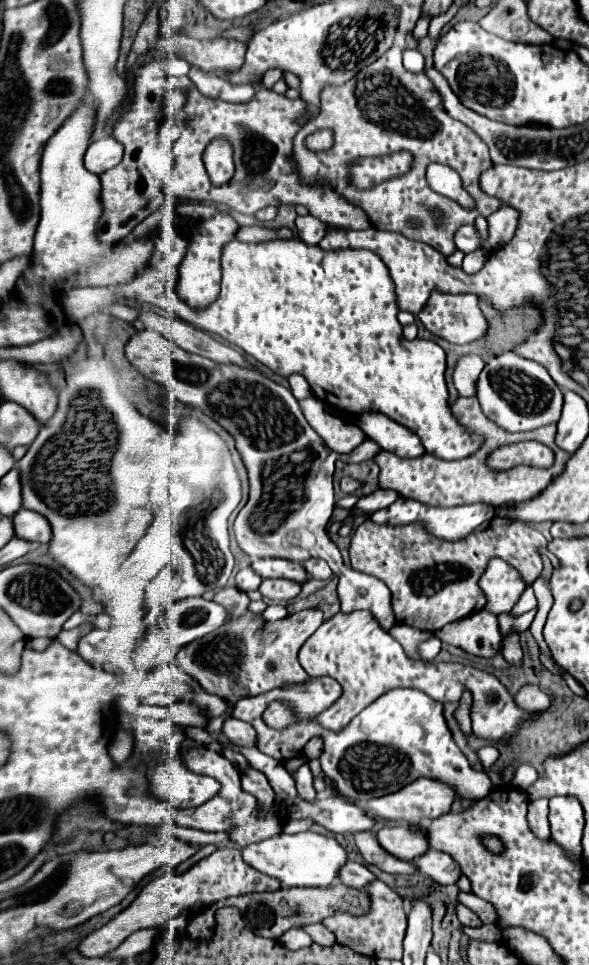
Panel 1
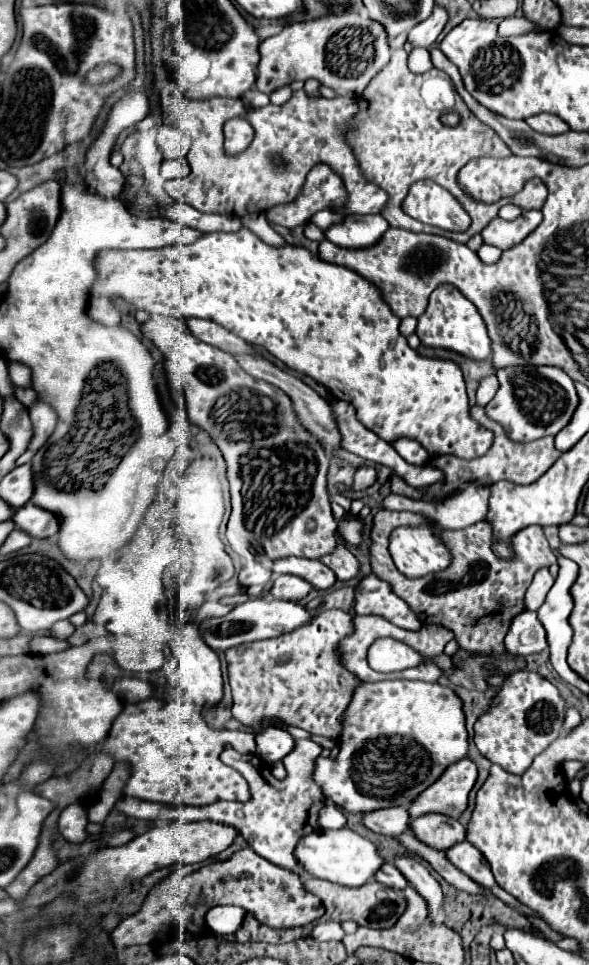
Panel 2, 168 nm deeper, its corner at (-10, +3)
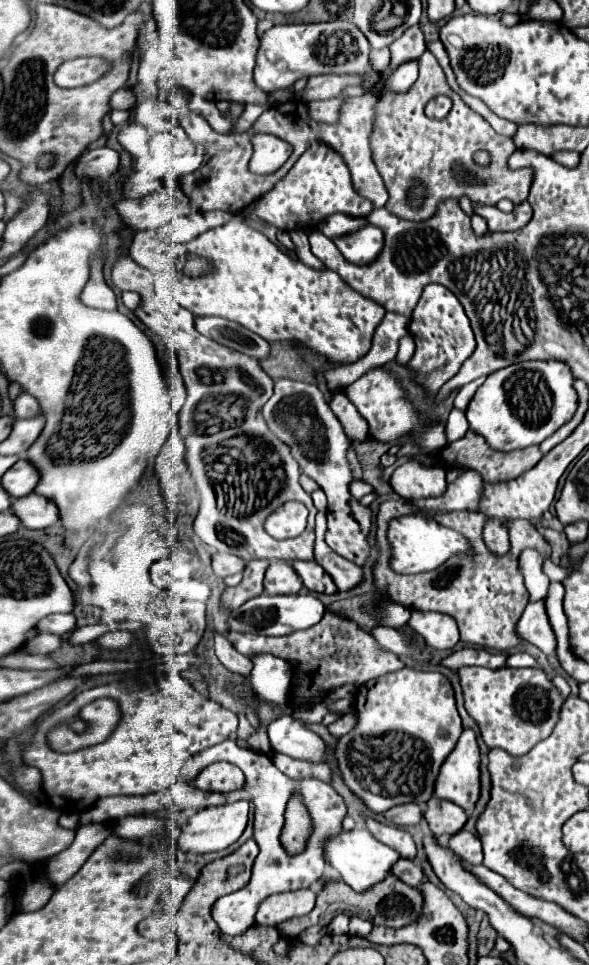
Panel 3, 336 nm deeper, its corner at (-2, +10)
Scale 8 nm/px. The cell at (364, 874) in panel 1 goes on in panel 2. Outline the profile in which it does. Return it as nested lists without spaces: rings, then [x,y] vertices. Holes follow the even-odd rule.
[[[384,863],[384,867],[380,867],[380,871],[374,875],[374,879],[392,889],[402,889],[408,885],[406,879],[400,875],[400,871],[392,863]]]

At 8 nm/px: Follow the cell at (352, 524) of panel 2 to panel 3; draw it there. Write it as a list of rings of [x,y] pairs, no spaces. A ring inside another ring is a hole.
[[[276,380],[274,394],[262,406],[262,416],[270,432],[286,446],[290,446],[292,456],[300,464],[300,470],[316,480],[316,484],[324,490],[328,498],[326,544],[346,560],[364,566],[370,558],[368,534],[372,528],[372,510],[362,506],[348,490],[352,482],[352,470],[346,460],[350,438],[324,400],[324,394],[314,384],[302,384],[298,380]]]

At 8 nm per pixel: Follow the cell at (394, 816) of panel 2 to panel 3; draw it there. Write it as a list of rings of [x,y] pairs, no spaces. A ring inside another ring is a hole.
[[[402,804],[398,808],[390,808],[390,812],[384,812],[388,822],[392,822],[396,826],[402,826],[402,828],[420,824],[422,814],[424,814],[424,810],[418,804]]]

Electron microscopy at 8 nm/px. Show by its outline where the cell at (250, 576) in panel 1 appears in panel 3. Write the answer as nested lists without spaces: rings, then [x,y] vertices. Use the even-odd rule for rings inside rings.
[[[222,552],[212,554],[212,572],[220,578],[242,572],[242,568],[244,568],[244,562],[234,554],[222,554]]]

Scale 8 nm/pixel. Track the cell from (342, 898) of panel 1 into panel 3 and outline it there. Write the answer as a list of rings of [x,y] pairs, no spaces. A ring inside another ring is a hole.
[[[388,876],[386,880],[382,880],[382,884],[378,884],[378,888],[370,888],[370,892],[364,892],[364,894],[358,894],[352,888],[346,888],[346,884],[342,880],[338,880],[338,882],[324,884],[324,888],[318,892],[316,906],[314,906],[314,910],[310,914],[302,916],[302,918],[286,920],[284,924],[278,926],[278,932],[284,938],[294,938],[298,932],[302,932],[302,928],[308,928],[312,924],[328,926],[336,914],[358,916],[362,920],[370,920],[374,926],[402,928],[402,926],[408,926],[408,924],[412,924],[412,922],[416,922],[420,918],[422,904],[424,904],[422,892],[418,888],[412,888],[412,886],[404,884],[396,876]]]

